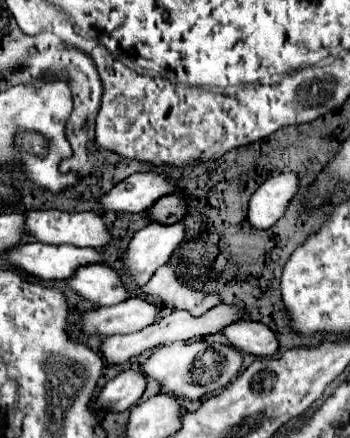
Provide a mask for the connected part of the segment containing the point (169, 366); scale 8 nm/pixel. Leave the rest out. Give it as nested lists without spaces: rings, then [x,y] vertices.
[[[197,340],[191,344],[185,342],[173,342],[159,346],[147,364],[143,366],[143,372],[149,378],[155,378],[165,390],[171,394],[185,398],[185,400],[199,400],[207,392],[219,392],[223,390],[241,370],[243,364],[243,352],[233,348],[231,344],[211,344],[207,340]]]

